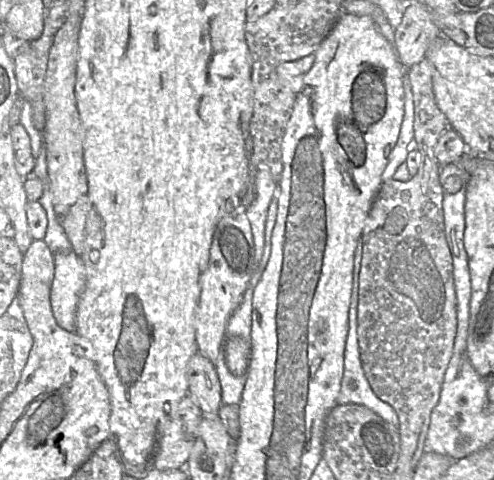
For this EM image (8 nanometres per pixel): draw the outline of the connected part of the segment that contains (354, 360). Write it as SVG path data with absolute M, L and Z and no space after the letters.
M359 238L357 246L354 252L354 263L352 271L352 287L350 295L350 304L348 310L348 332L345 343L344 350L344 370L343 378L341 382L340 392L337 398L337 404L358 404L363 405L374 413L379 415L386 422L390 423L394 427L399 426L399 419L394 408L388 403L382 401L372 390L362 367L358 336L357 336L357 306L359 297L359 273L361 268L361 258L362 258L362 239Z

